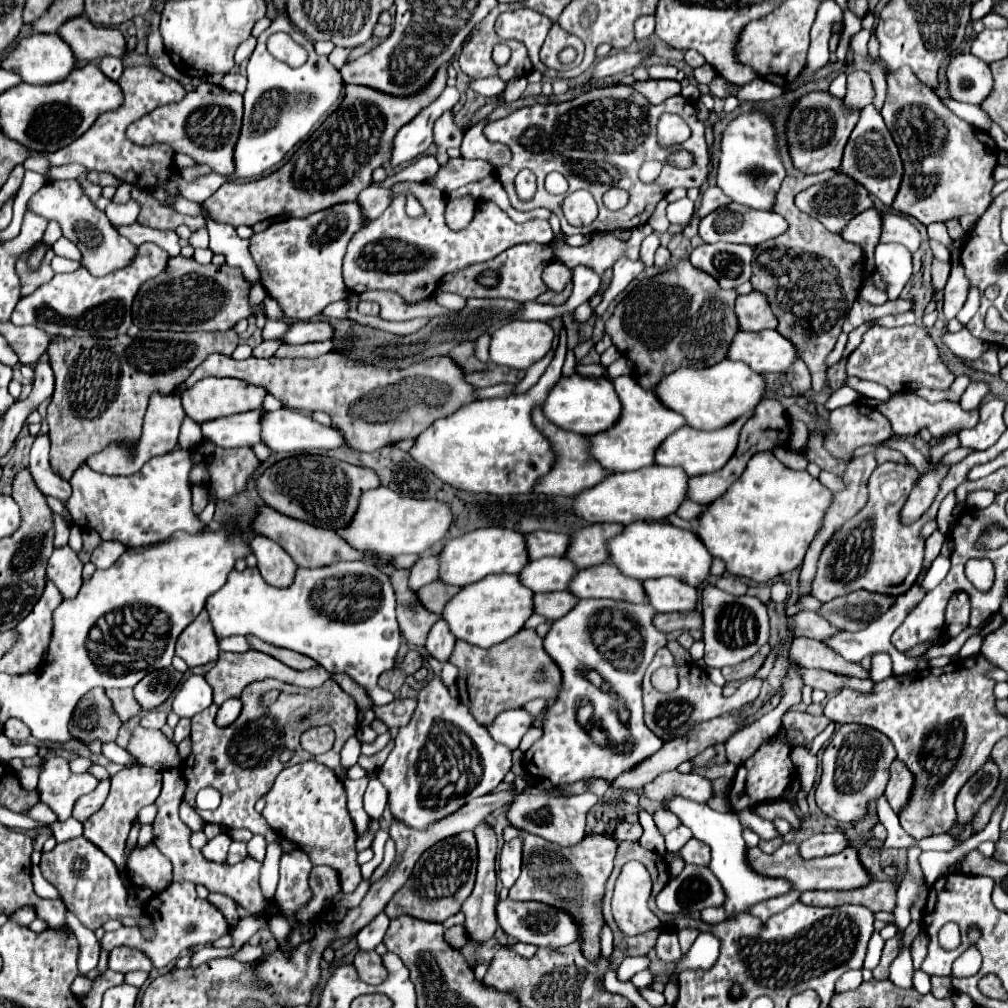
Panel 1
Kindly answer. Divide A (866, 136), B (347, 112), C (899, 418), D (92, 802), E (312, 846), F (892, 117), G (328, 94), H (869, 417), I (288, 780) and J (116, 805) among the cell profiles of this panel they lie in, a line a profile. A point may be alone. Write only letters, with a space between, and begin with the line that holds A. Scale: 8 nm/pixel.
A
B
C
D
E I
F
G
H
J

